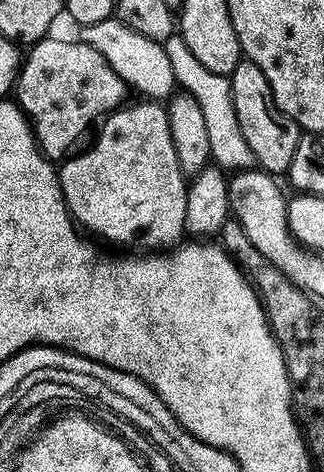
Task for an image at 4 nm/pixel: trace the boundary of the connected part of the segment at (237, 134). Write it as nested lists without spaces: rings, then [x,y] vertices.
[[[174,36],[164,44],[165,52],[170,57],[177,85],[185,89],[197,101],[196,109],[207,120],[208,139],[211,144],[212,161],[225,172],[252,171],[257,166],[255,156],[243,137],[243,118],[235,112],[233,99],[233,83],[228,77],[209,72],[196,59],[195,52],[189,47],[186,40]]]

